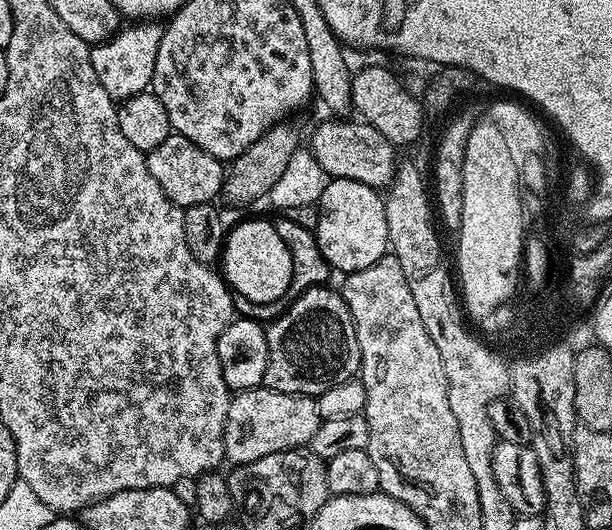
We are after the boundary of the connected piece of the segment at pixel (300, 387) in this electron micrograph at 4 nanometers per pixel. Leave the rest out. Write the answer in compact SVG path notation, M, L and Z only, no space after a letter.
M321 286L306 290L289 303L284 313L267 325L268 366L264 375L264 384L267 387L295 396L318 398L326 390L353 379L359 373L358 338L352 320L348 317L348 307L343 295L339 291L331 292L330 289L331 287Z

